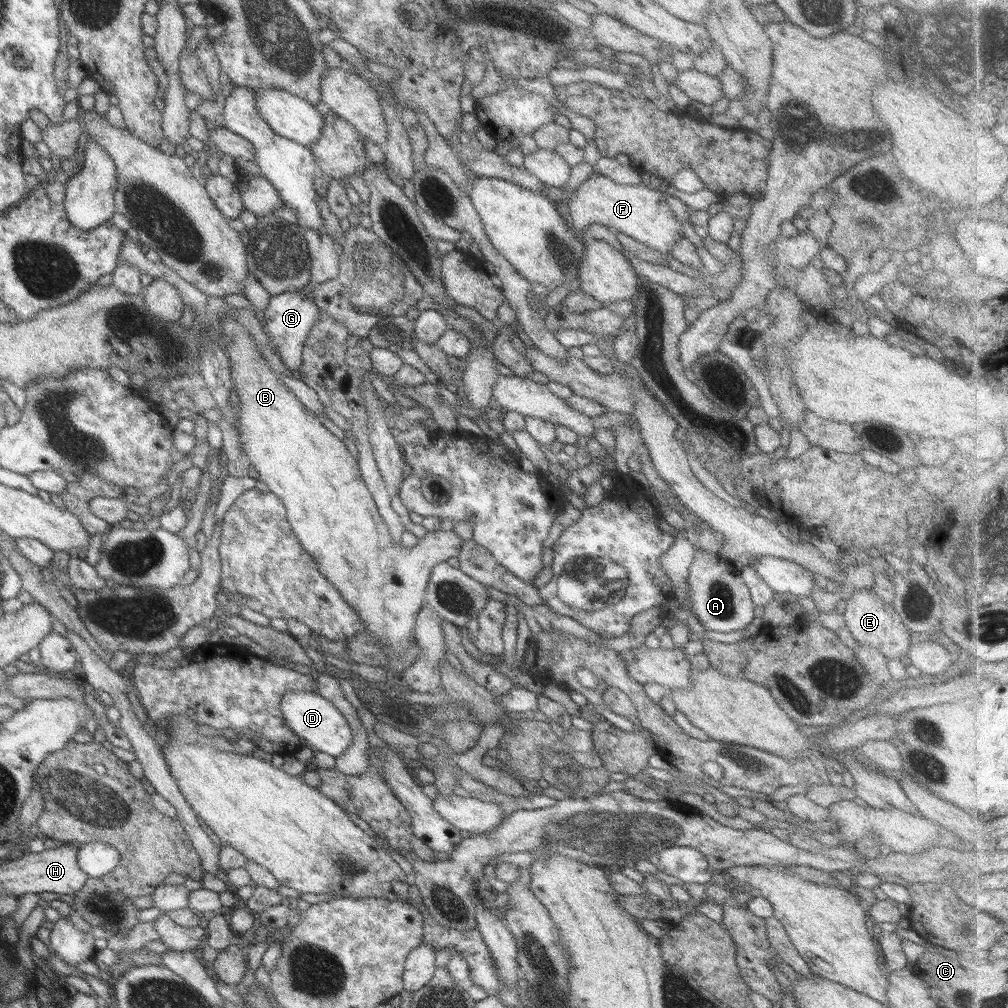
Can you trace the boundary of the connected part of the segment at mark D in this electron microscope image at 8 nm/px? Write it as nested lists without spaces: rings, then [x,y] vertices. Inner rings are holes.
[[[286,692],[281,697],[280,711],[285,724],[296,734],[303,745],[312,751],[324,752],[331,756],[339,756],[352,741],[349,725],[340,710],[315,692]]]

